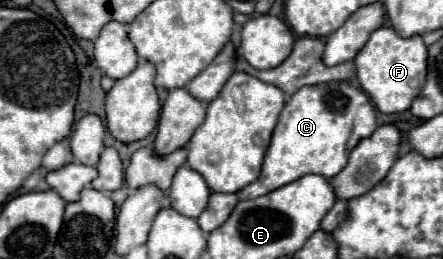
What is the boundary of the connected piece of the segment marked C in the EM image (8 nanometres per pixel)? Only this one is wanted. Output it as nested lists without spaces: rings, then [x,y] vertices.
[[[333,81],[321,85],[301,87],[285,103],[279,123],[273,131],[271,145],[265,153],[261,175],[255,183],[247,185],[237,193],[239,201],[267,195],[269,191],[283,187],[307,173],[323,175],[325,179],[335,177],[347,163],[349,151],[377,127],[375,109],[363,89],[347,83]]]

